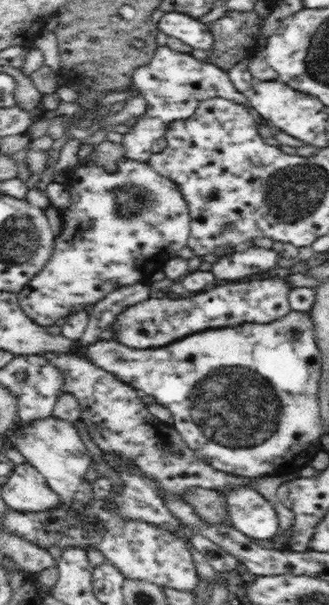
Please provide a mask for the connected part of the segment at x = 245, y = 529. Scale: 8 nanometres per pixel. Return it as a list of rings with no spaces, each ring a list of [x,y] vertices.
[[[245,485],[225,491],[221,495],[227,502],[228,519],[231,519],[235,529],[252,541],[267,540],[277,535],[277,513],[271,503],[255,491],[254,487]]]

